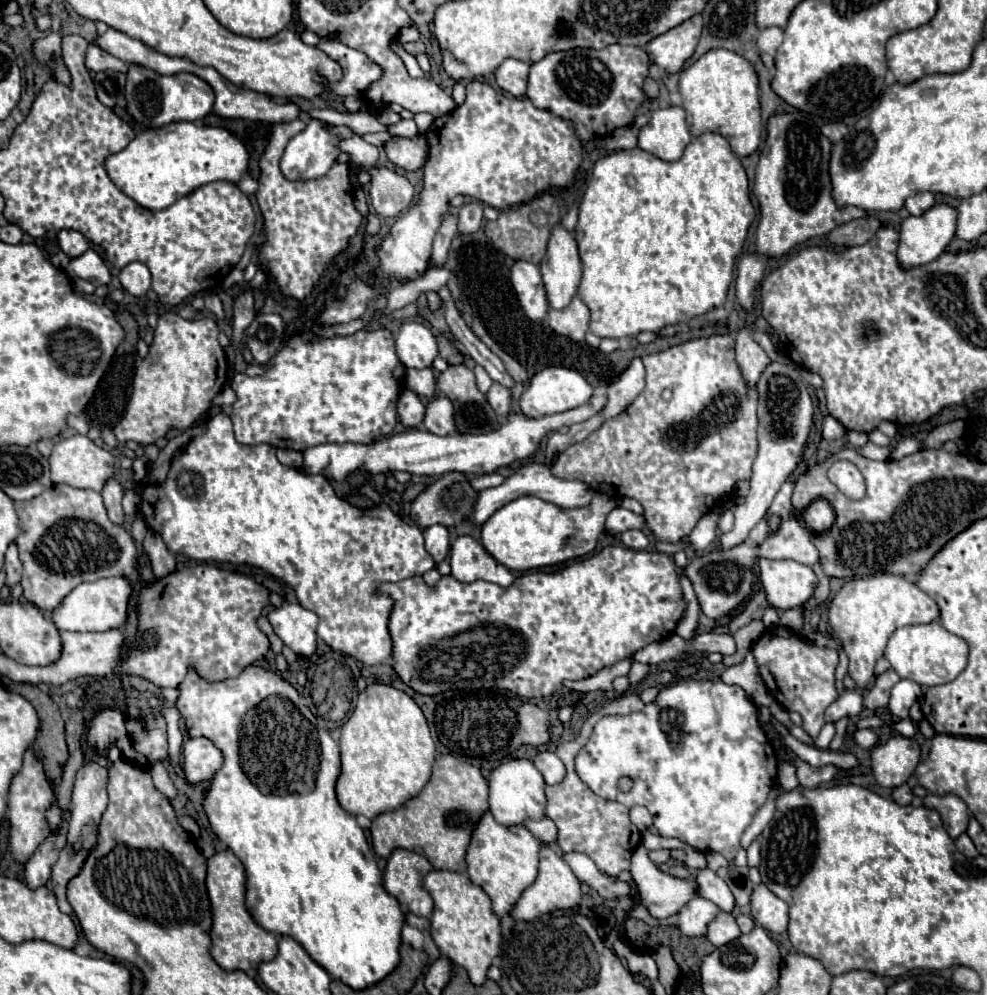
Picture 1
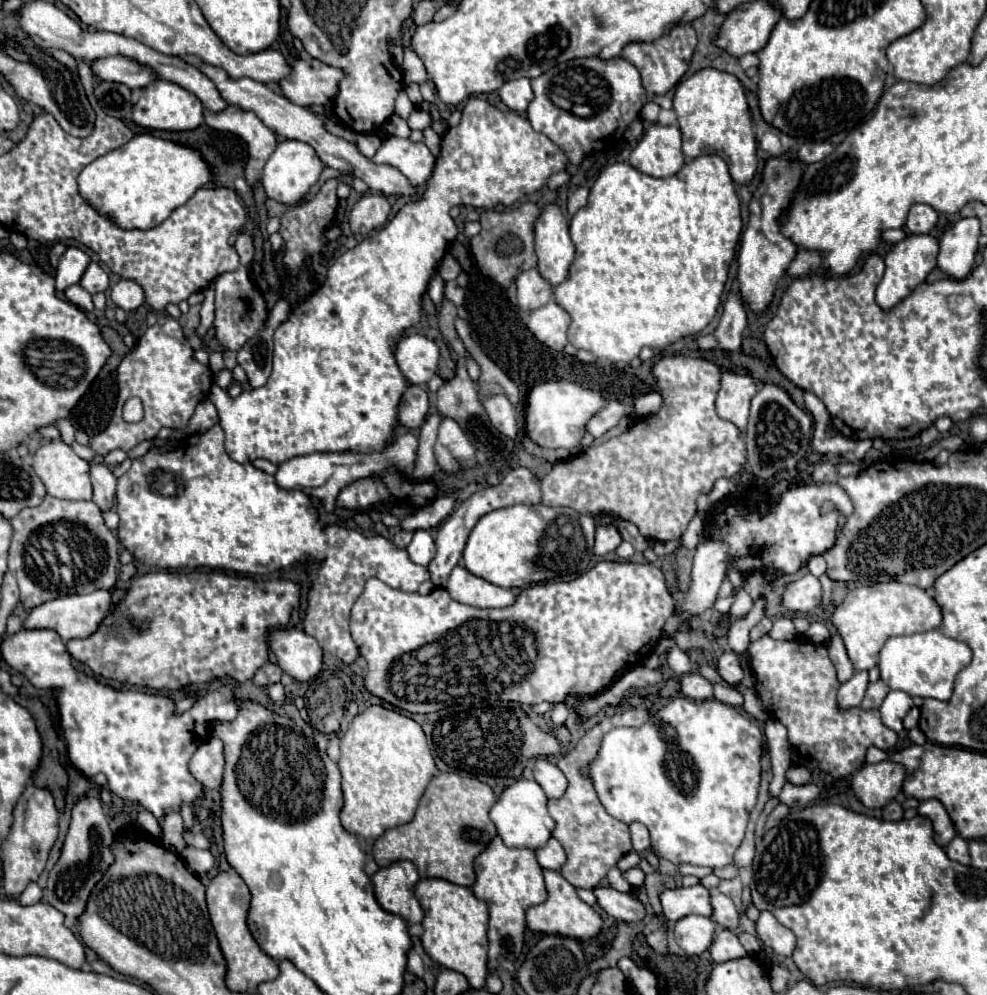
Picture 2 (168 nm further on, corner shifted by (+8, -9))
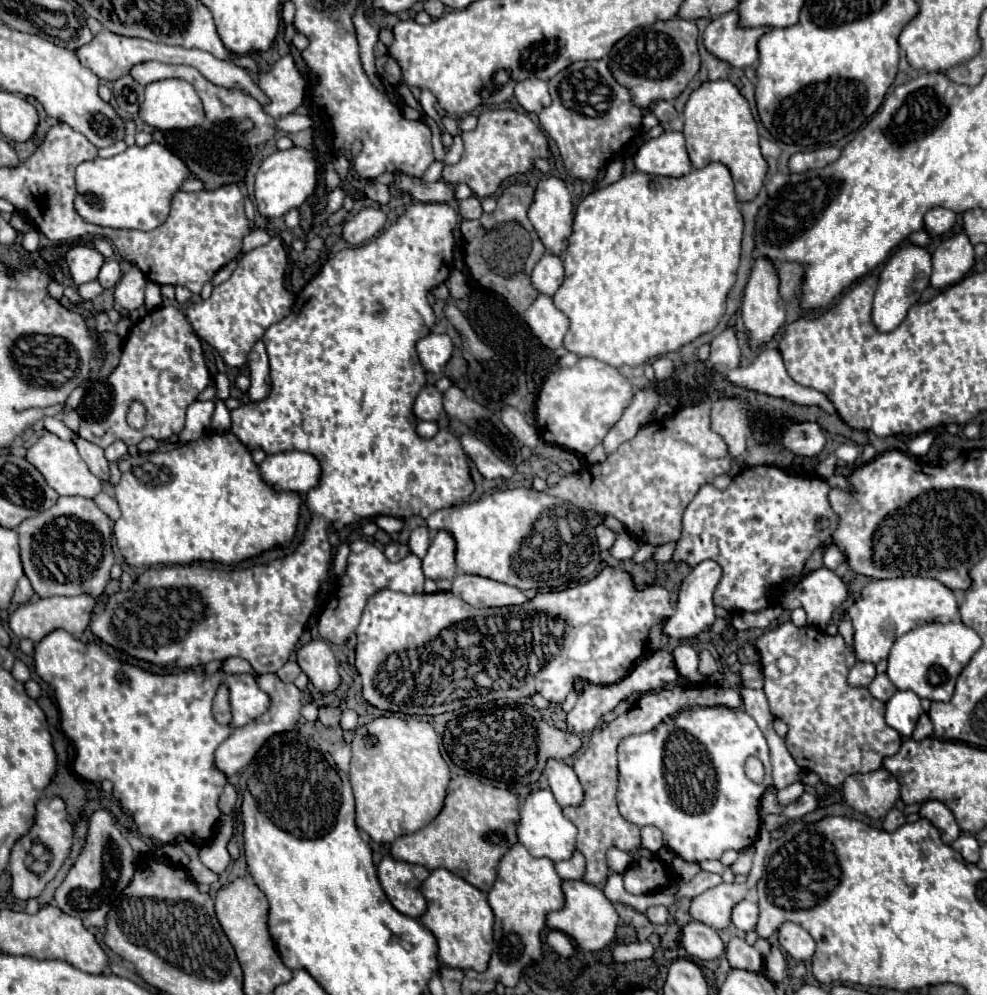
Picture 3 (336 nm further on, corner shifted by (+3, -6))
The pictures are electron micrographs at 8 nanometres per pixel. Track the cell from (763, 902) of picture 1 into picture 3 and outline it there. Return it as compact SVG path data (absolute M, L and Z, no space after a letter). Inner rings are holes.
M784 922L778 928L778 942L780 946L794 958L794 960L810 960L814 954L814 940L812 936L794 922Z

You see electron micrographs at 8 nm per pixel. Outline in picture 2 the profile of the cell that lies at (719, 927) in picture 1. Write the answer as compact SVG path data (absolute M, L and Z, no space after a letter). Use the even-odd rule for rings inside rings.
M721 929L721 931L715 935L715 941L713 941L709 953L711 953L711 957L713 957L715 963L725 963L725 961L729 961L729 959L741 959L741 957L749 955L749 953L741 947L737 935L735 935L733 931L729 931L729 929Z

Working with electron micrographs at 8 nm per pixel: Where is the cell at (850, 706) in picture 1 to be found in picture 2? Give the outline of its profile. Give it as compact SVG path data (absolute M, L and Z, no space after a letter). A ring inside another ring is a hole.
M857 671L849 681L845 681L839 687L837 693L837 703L841 709L849 709L849 707L859 707L863 701L863 695L867 691L869 679L867 679L867 671Z

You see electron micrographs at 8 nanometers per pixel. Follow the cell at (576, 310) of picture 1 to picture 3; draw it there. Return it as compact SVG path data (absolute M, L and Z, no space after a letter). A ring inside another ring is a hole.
M542 294L528 306L524 320L534 332L534 336L550 350L556 350L562 346L564 334L570 326L568 316L554 306L552 298Z

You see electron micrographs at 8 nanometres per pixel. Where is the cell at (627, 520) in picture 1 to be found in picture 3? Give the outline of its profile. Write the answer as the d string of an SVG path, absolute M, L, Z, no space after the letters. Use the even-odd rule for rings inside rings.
M600 524L600 526L596 526L596 538L598 538L600 550L610 550L616 540L616 534L610 528L606 528L604 524Z

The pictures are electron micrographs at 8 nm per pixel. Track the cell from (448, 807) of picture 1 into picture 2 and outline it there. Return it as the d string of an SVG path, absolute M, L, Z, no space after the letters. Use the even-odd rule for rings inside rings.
M439 773L429 783L423 799L419 801L419 807L417 807L413 821L407 825L387 829L375 841L373 857L375 857L379 867L387 867L389 863L405 859L405 861L413 861L419 867L421 877L439 877L439 879L445 879L445 881L455 883L455 885L473 887L473 883L475 883L475 867L473 867L475 857L481 851L485 851L485 847L489 847L489 843L497 835L495 823L489 819L489 807L493 807L495 801L497 801L497 797L489 785L485 785L473 777L461 777L457 773Z

